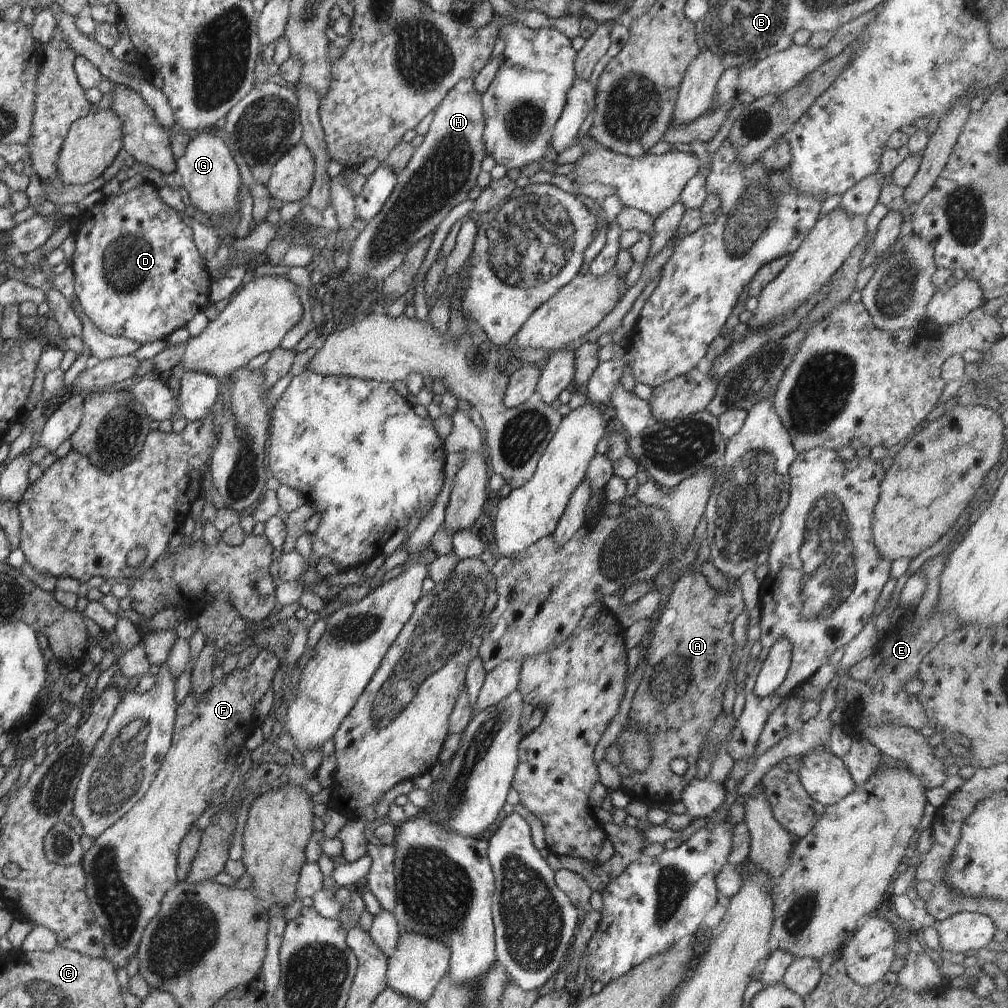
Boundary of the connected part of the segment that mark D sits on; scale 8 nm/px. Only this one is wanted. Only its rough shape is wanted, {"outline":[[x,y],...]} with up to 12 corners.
{"outline":[[145,180],[74,233],[107,335],[166,340],[210,303],[192,229]]}

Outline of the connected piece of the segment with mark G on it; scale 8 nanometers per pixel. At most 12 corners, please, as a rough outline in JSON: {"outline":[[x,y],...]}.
{"outline":[[213,130],[175,159],[178,185],[200,214],[239,210],[242,179]]}

